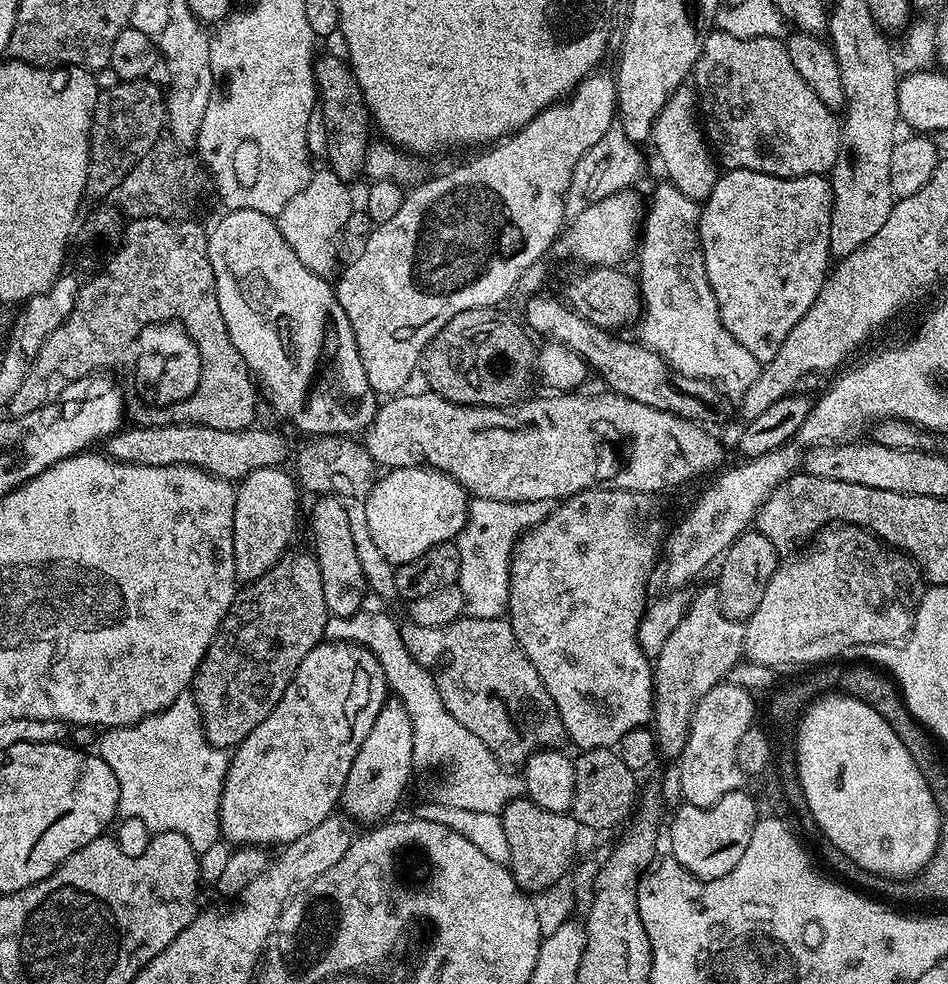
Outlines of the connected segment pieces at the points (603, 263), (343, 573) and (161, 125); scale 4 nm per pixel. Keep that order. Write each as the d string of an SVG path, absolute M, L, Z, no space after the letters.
M624 189L594 206L587 207L563 231L554 250L560 255L576 258L581 264L593 267L617 267L622 264L638 244L638 231L642 218L642 206L635 189Z
M324 494L312 508L312 544L322 574L322 598L326 598L329 613L334 616L352 616L365 607L364 595L368 580L364 577L364 564L360 561L361 545L354 542L353 513L344 509L341 497Z
M124 78L121 84L100 88L88 135L88 162L84 195L90 201L111 197L116 187L146 158L150 146L166 128L166 92L152 78Z

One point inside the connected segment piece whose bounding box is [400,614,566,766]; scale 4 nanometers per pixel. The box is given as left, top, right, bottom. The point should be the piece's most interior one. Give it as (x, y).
(487, 682)

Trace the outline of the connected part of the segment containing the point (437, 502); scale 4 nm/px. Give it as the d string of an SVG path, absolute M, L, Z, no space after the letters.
M421 466L419 468L393 468L385 471L377 479L376 485L368 491L362 504L362 515L366 518L371 547L377 548L392 566L405 564L430 550L439 544L446 544L457 539L467 522L468 507L470 503L469 493L454 478L450 478L445 472L438 472L435 468Z

